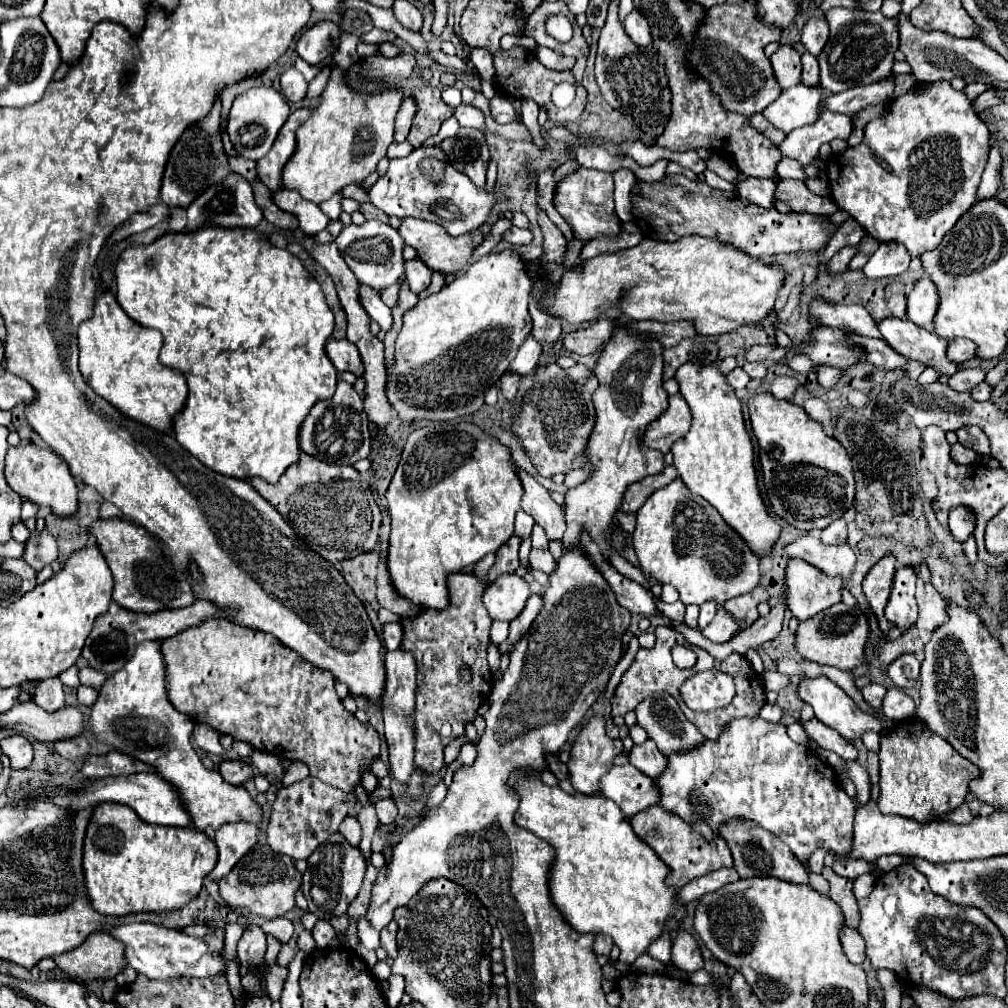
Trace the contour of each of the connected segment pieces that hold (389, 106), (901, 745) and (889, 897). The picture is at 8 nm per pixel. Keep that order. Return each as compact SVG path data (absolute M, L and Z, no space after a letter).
M333 68L321 94L321 104L313 110L311 118L297 128L297 148L283 168L281 190L297 190L305 200L319 204L341 192L347 184L363 182L375 172L393 142L393 118L399 106L399 92L373 96L355 94L345 86L341 70Z
M911 716L897 722L887 736L881 736L881 796L877 800L883 814L897 814L915 822L931 822L941 814L947 814L963 804L967 786L979 776L979 768L955 754L955 748L939 734L927 730L927 726Z
M903 864L887 874L881 874L875 882L873 894L859 900L859 932L865 940L865 956L869 958L871 966L889 968L893 970L903 982L907 984L923 984L931 990L939 990L947 998L969 998L977 994L991 994L997 998L1005 998L1005 960L1007 960L1007 946L1001 936L997 934L997 926L979 910L971 906L959 906L947 902L943 896L933 894L929 890L927 878L913 866Z

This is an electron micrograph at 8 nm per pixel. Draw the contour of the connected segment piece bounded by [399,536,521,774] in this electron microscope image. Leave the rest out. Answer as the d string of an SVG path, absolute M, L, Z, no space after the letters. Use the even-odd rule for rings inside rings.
M511 536L497 552L495 566L487 576L475 576L473 572L455 572L447 576L449 606L443 610L423 608L411 618L399 618L403 628L401 648L411 652L417 662L417 706L415 706L415 766L427 774L435 774L443 768L443 750L455 738L465 736L465 726L473 722L479 706L487 700L491 690L491 670L487 664L487 646L491 642L489 628L491 616L487 614L481 594L499 574L515 572L519 568L519 544L517 536ZM425 654L431 654L429 662ZM427 662L427 664L425 664ZM467 664L471 668L471 684L459 680L459 668Z

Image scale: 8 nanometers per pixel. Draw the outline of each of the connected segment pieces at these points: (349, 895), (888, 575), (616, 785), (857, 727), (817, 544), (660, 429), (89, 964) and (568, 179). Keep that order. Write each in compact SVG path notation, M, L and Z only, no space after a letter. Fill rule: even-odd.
M333 832L327 842L319 846L307 858L307 870L303 872L303 892L309 902L309 912L313 912L319 920L329 920L331 916L345 914L347 906L357 896L363 876L365 876L365 856L361 854L359 846L351 846L341 832ZM331 912L331 914L325 914Z
M887 556L881 558L865 576L863 580L863 594L871 606L871 612L875 614L877 622L879 622L879 630L883 634L883 638L889 634L889 630L893 628L893 624L885 618L883 610L891 592L891 580L895 574L895 558Z
M631 764L613 766L601 778L599 794L613 800L627 818L659 802L659 792L655 790L653 778L647 778L647 774L635 770Z
M819 676L819 678L815 678L815 680L803 678L803 680L799 682L799 686L797 686L797 694L799 694L799 698L803 698L805 702L809 702L809 704L813 706L817 720L821 720L823 724L831 726L831 728L837 730L839 734L843 734L843 738L845 738L847 742L859 740L859 738L861 738L865 732L869 732L869 730L873 730L873 732L881 732L881 730L883 730L883 724L881 724L881 720L879 720L877 716L873 716L873 714L861 710L835 682L827 680L825 676Z
M813 536L795 538L793 542L789 542L785 546L785 554L791 558L801 558L801 560L817 566L825 574L841 576L843 580L847 580L851 576L853 564L855 564L855 554L847 544L827 546Z
M675 394L669 398L669 408L665 410L665 414L645 428L645 434L641 438L643 446L667 454L671 450L671 444L679 440L683 434L687 434L689 426L691 426L689 406L683 402L681 394Z
M101 932L89 934L87 940L75 950L55 954L51 958L65 976L81 980L109 980L127 964L123 958L123 946Z
M579 166L573 174L565 176L555 188L555 208L569 222L575 236L583 242L591 242L597 236L615 238L621 232L621 220L615 214L613 204L613 176L599 170Z

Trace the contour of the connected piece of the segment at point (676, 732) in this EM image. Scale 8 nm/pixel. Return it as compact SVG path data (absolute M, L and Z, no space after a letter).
M667 692L647 696L643 702L639 702L635 714L637 724L665 756L671 752L689 750L691 746L699 746L699 742L705 740L699 730L687 722L679 704Z

